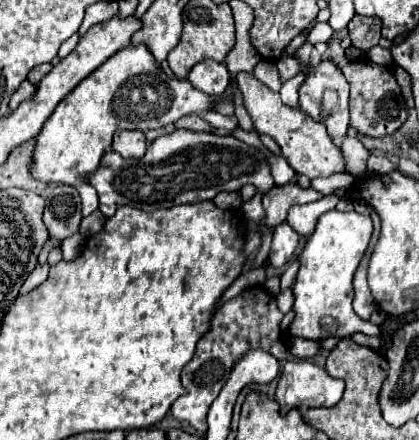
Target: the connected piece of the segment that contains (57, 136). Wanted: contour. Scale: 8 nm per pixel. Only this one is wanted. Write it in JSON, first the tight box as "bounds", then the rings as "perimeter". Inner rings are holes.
{"bounds":[33,43,231,217],"perimeter":[[[143,43],[129,45],[119,51],[115,59],[107,59],[99,71],[93,71],[83,79],[83,83],[79,83],[63,103],[59,103],[51,119],[47,119],[33,153],[33,177],[39,181],[73,185],[81,195],[83,217],[87,217],[99,207],[97,191],[79,177],[85,177],[99,167],[99,161],[111,147],[111,137],[117,129],[145,131],[167,127],[183,115],[207,111],[209,105],[219,99],[231,99],[231,87],[219,97],[203,95],[187,79],[169,79]]]}

